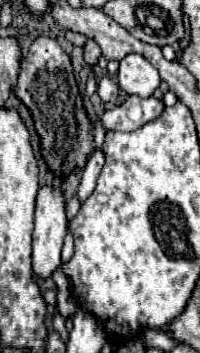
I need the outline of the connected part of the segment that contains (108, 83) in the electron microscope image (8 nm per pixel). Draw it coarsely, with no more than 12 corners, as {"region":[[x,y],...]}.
{"region":[[108,75],[98,81],[102,101],[116,101],[120,87]]}

